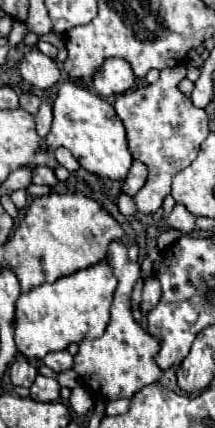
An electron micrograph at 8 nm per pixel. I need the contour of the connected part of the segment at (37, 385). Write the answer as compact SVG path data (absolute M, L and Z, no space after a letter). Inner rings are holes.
M39 374L29 390L31 390L31 398L37 402L55 402L55 400L59 400L59 388L61 386L59 386L57 378Z

